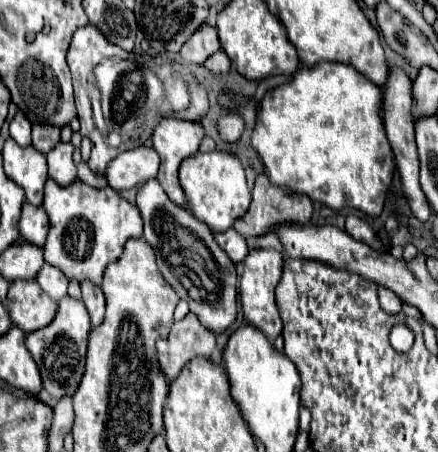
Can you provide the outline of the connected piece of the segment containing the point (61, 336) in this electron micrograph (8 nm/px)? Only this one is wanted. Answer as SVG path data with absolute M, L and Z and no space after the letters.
M67 295L59 301L59 309L57 309L53 321L49 323L49 327L37 329L27 335L27 339L25 339L27 349L31 351L37 367L39 367L43 385L51 397L61 399L65 395L75 393L75 389L83 377L83 369L85 369L89 329L91 329L91 323L89 323L89 313L85 313L85 305L81 305L81 301Z

